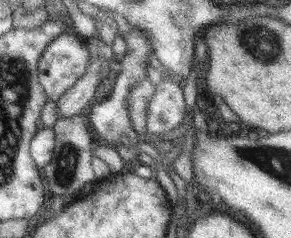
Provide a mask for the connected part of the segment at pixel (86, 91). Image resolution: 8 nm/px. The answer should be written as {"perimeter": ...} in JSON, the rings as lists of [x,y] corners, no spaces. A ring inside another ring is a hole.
{"perimeter":[[[100,56],[89,59],[83,75],[60,96],[60,99],[55,101],[59,117],[80,114],[90,106],[94,91],[101,79],[100,70],[104,62],[104,58]]]}

